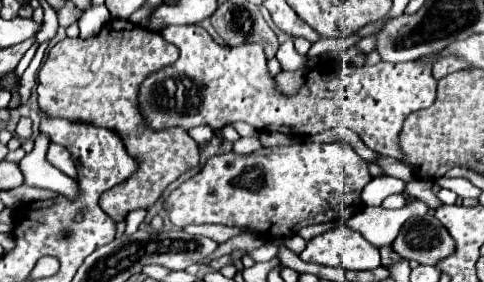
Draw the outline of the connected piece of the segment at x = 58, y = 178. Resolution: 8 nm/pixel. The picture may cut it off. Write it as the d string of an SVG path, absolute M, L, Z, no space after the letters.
M39 134L35 138L33 152L27 154L19 164L19 170L25 176L25 184L53 190L65 196L75 196L77 184L47 160L47 148L49 148L49 138L45 138L45 134Z

